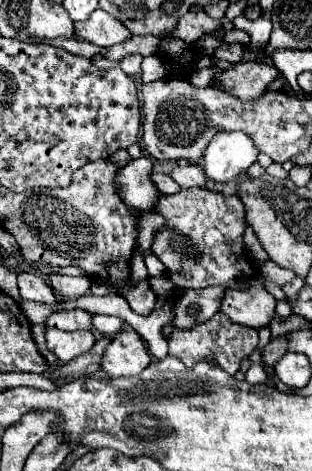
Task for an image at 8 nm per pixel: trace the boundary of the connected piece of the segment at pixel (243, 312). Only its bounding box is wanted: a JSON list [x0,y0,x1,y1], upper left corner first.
[220,284,276,328]

